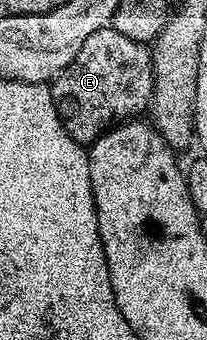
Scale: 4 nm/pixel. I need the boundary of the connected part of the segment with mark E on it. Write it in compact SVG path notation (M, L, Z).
M113 26L104 30L96 30L96 34L90 35L88 42L84 42L84 46L80 46L80 54L76 54L74 61L59 76L55 76L49 85L62 124L70 132L70 137L83 146L93 144L115 122L126 122L145 113L150 107L153 88L151 49L132 38L124 38Z

